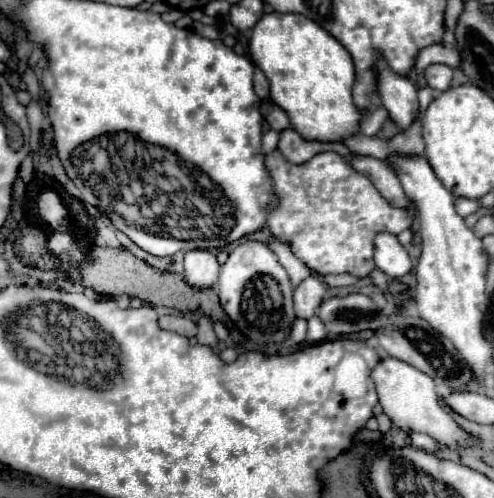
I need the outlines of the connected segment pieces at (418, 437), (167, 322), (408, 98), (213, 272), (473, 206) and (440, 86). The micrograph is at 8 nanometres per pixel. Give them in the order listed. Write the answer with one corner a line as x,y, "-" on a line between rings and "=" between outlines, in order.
410,434
412,438
412,446
418,448
418,450
424,450
424,452
430,452
430,454
440,454
440,446
426,434
=
166,314
160,316
160,328
178,332
186,338
192,338
198,334
198,324
192,320
190,314
=
384,60
378,62
378,96
400,132
408,130
420,114
416,86
408,78
390,72
=
190,250
184,256
184,280
198,290
212,288
218,280
220,264
210,250
=
456,198
454,200
454,206
456,206
456,212
460,214
460,216
468,216
468,214
472,214
472,212
476,212
478,210
478,200
470,200
470,198
=
432,64
426,72
424,72
426,80
428,80
428,86
434,88
434,90
448,90
450,88
450,82
452,82
452,76
454,76
454,70
450,66
444,66
444,64

